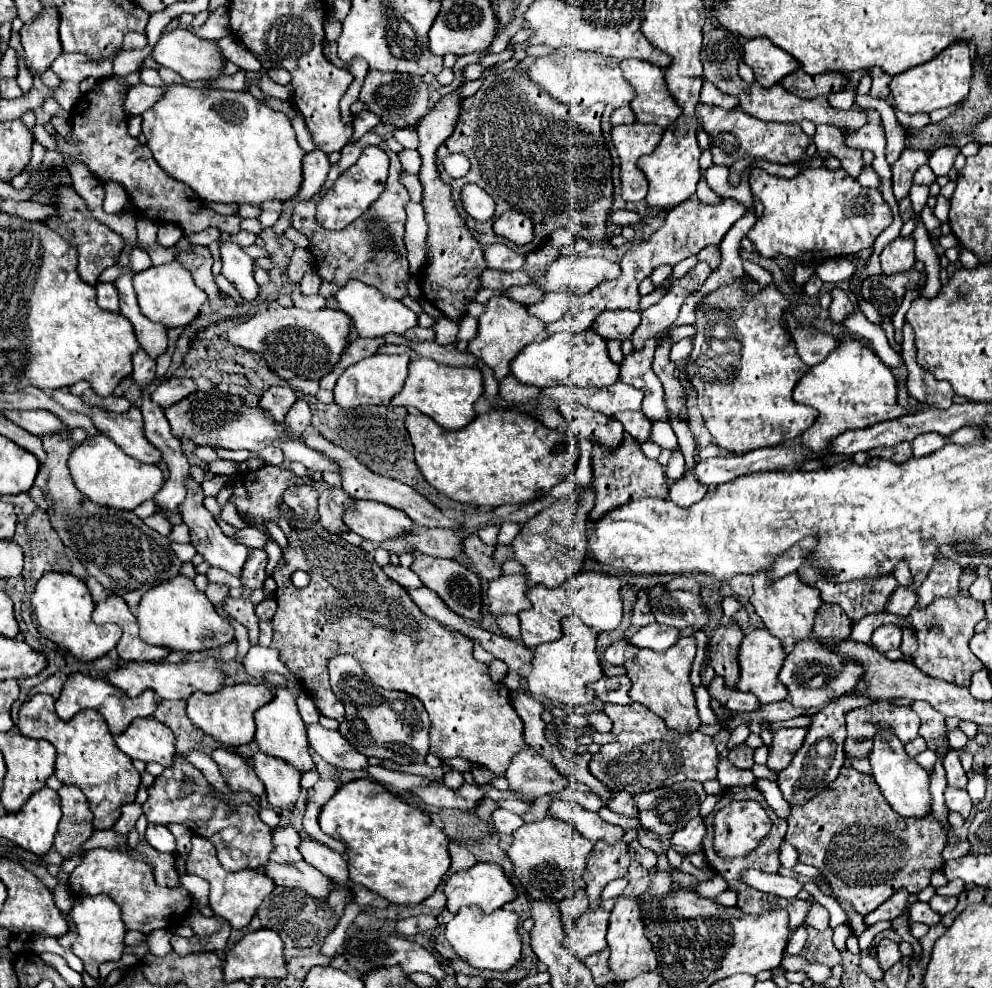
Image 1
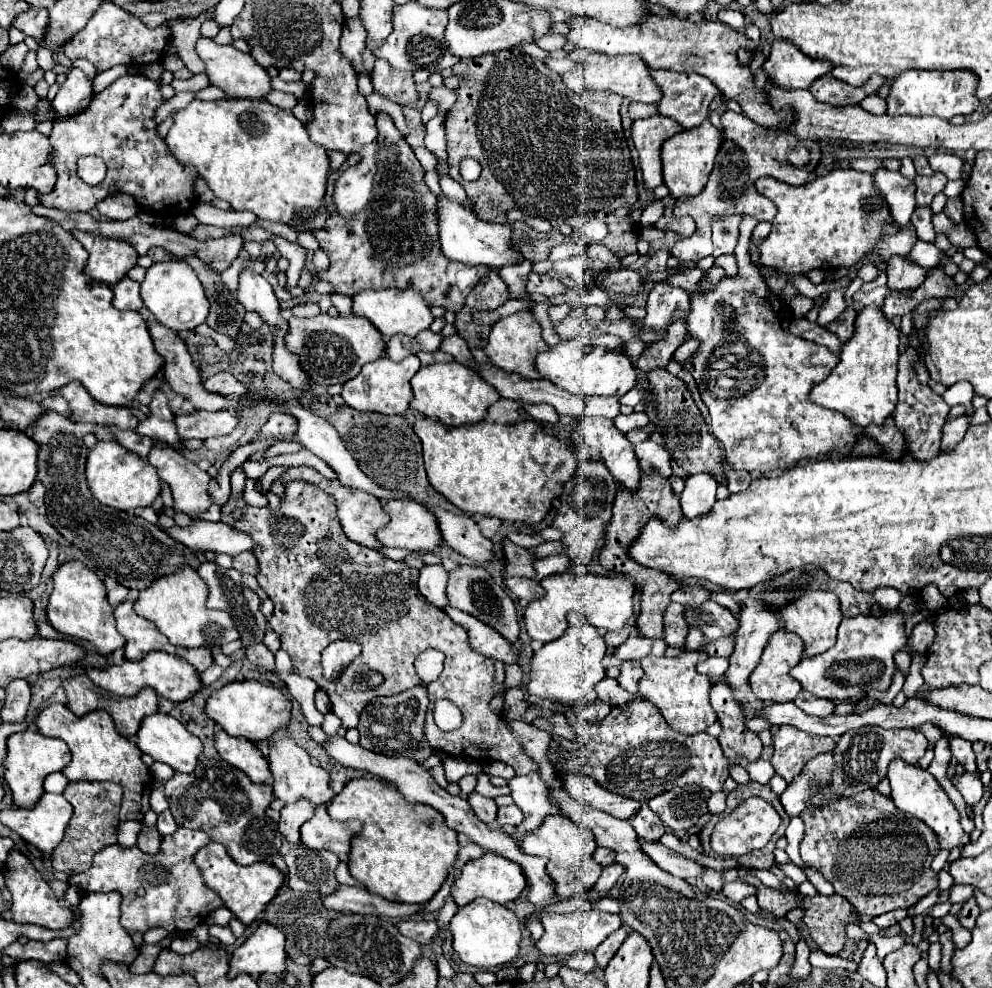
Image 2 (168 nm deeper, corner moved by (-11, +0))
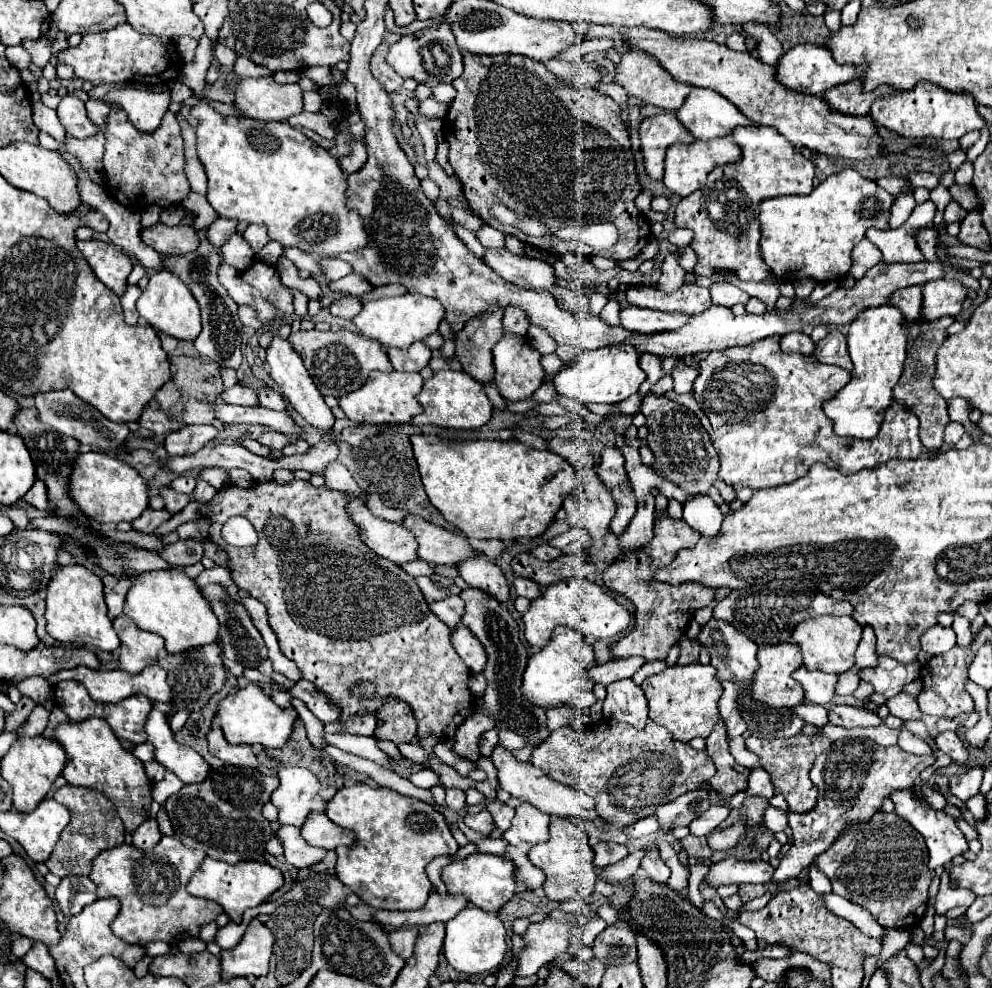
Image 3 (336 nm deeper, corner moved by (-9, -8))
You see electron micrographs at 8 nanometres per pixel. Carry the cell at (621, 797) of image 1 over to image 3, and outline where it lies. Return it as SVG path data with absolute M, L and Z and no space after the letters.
M651 850L651 852L641 860L641 870L643 870L653 882L657 882L657 884L667 884L669 874L671 874L669 866L659 858L657 850Z

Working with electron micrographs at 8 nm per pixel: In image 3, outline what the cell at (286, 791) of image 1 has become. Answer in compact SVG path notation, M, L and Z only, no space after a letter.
M281 826L279 838L283 840L285 860L289 864L293 864L295 868L307 868L307 866L321 862L325 858L325 850L321 850L317 846L309 846L301 838L301 832L293 826Z

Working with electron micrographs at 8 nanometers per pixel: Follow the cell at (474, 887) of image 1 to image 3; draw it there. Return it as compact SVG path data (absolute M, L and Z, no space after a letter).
M475 852L467 856L465 860L457 860L441 870L441 878L447 886L447 892L459 894L463 892L471 904L479 906L481 910L487 912L497 912L505 902L509 902L515 894L515 878L513 878L513 864L505 860L503 856L493 856L493 854L481 854Z

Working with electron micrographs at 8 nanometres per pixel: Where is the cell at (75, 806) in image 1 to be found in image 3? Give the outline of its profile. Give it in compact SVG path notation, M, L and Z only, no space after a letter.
M61 786L55 790L53 798L63 804L71 812L71 822L65 826L61 832L61 838L57 846L53 848L53 854L45 862L51 874L65 878L71 874L77 876L87 876L91 872L91 862L107 848L119 846L125 842L125 826L109 798L105 798L99 790L93 788L83 788L83 786Z

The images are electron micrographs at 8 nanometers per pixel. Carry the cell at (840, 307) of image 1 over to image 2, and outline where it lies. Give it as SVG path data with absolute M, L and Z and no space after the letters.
M849 306L837 320L833 320L831 324L827 324L827 330L835 332L841 338L841 342L847 342L847 338L851 338L851 334L853 334L855 316L857 316L857 312L853 310L853 306Z

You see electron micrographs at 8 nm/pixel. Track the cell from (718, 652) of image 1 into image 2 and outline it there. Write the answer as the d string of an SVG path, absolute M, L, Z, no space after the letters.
M721 676L711 686L711 706L717 712L717 718L723 728L717 740L721 742L729 764L747 766L749 762L757 760L763 750L763 744L759 736L747 728L743 704L735 700L733 688L727 684L725 676Z

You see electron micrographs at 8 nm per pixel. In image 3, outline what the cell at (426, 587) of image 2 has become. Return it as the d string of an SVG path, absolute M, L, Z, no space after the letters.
M449 596L445 600L437 600L437 602L429 602L431 610L451 628L455 630L455 626L461 622L463 616L463 600L459 596Z

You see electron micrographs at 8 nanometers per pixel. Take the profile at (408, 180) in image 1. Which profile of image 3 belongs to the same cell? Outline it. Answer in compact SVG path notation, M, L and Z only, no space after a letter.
M505 248L501 252L485 252L485 264L489 264L507 282L525 290L549 292L557 286L557 276L551 264L527 256L513 256Z

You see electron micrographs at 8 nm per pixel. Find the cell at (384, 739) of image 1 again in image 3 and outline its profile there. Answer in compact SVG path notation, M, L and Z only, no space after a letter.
M385 698L377 716L379 720L383 720L383 726L375 728L375 738L391 740L395 744L411 742L415 738L417 720L407 702L397 698Z

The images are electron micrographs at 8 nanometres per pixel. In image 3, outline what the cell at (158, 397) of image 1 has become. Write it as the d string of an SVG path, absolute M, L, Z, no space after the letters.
M235 384L235 386L229 388L227 392L223 392L223 394L221 394L221 400L223 400L225 404L237 404L237 406L259 406L257 392L251 390L251 388L239 386L239 384Z

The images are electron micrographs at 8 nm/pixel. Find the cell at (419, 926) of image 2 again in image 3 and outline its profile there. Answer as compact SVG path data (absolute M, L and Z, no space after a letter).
M395 930L389 934L389 942L391 942L391 948L397 956L401 958L411 958L413 954L413 946L415 946L415 940L417 940L417 932L415 930Z

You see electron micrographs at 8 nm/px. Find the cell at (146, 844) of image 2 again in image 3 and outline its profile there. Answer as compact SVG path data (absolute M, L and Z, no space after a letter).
M147 818L133 834L133 846L141 848L141 850L149 850L153 848L159 840L161 840L161 832L159 832L159 826L157 826L157 820L155 818Z

